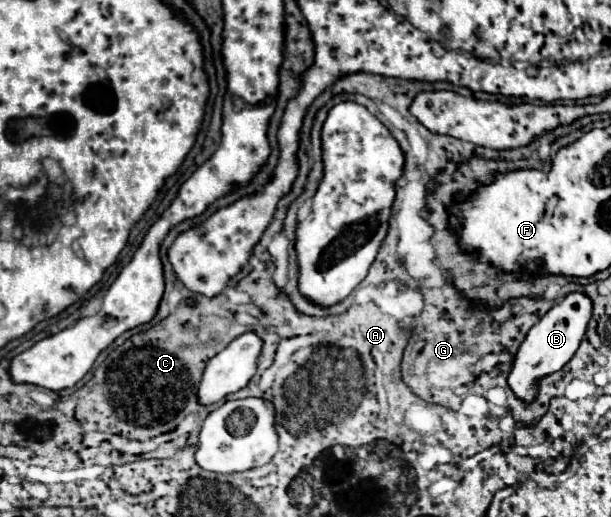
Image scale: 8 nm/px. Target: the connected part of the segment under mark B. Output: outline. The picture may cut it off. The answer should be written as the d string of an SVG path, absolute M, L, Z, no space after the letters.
M569 294L567 298L559 300L525 336L525 340L521 342L515 358L513 358L513 366L511 372L507 376L507 384L513 390L513 394L525 402L531 404L537 400L537 392L539 392L539 380L543 376L549 376L553 372L559 372L577 352L587 322L591 318L591 300L585 294Z

